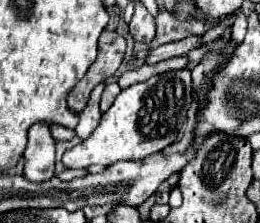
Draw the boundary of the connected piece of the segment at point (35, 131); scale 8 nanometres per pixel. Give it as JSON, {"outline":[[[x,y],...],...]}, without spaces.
{"outline":[[[39,121],[29,129],[29,143],[23,157],[23,175],[29,181],[49,181],[55,175],[55,139],[51,135],[51,123]]]}

